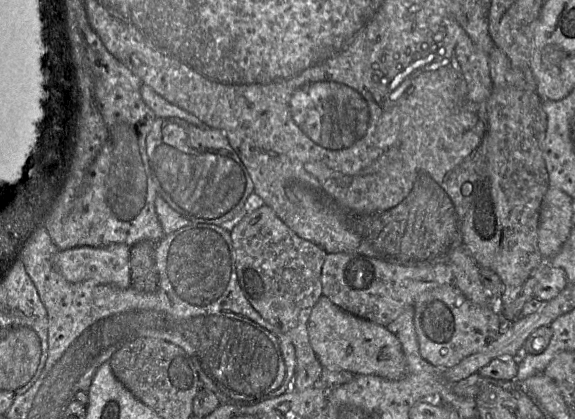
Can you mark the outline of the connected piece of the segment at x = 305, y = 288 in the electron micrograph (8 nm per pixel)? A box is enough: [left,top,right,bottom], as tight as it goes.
[230,204,328,371]

